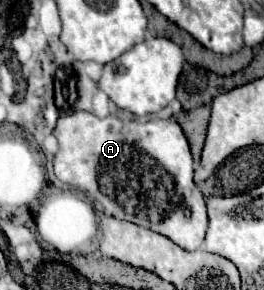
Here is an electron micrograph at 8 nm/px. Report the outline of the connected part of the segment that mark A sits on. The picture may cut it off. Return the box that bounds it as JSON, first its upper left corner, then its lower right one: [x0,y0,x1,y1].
[53,111,207,251]

